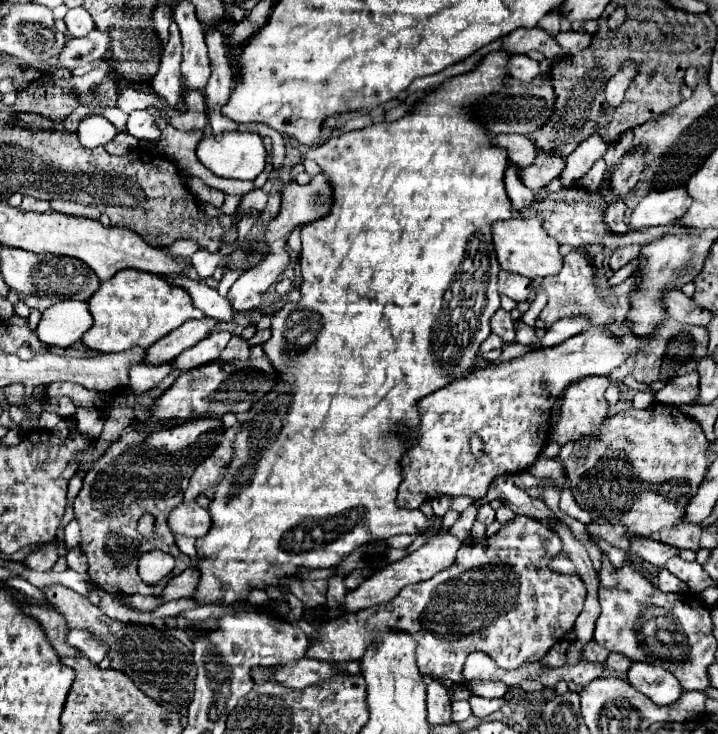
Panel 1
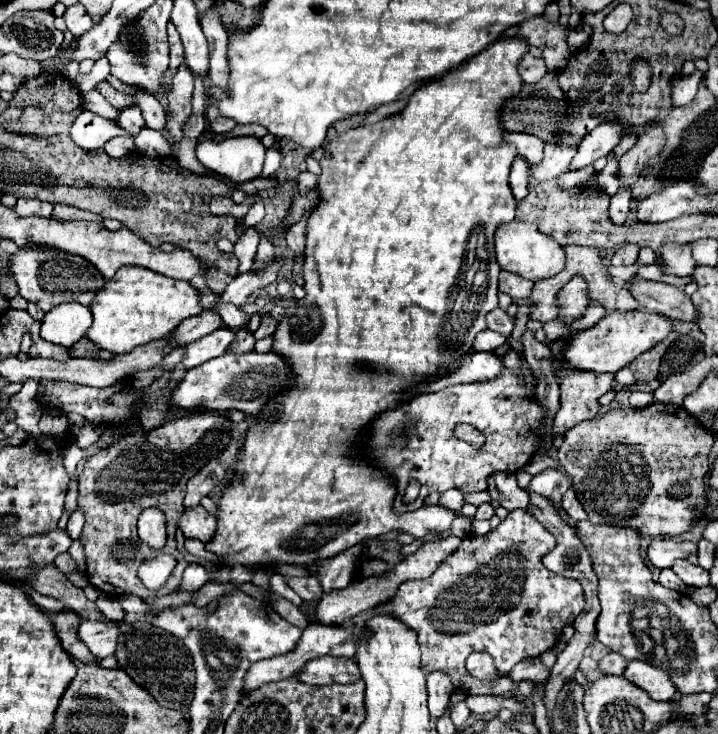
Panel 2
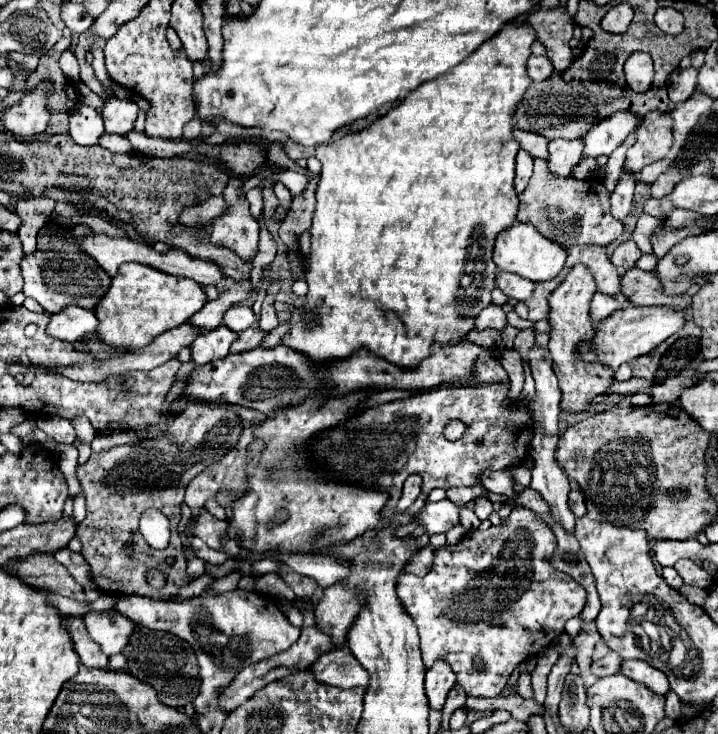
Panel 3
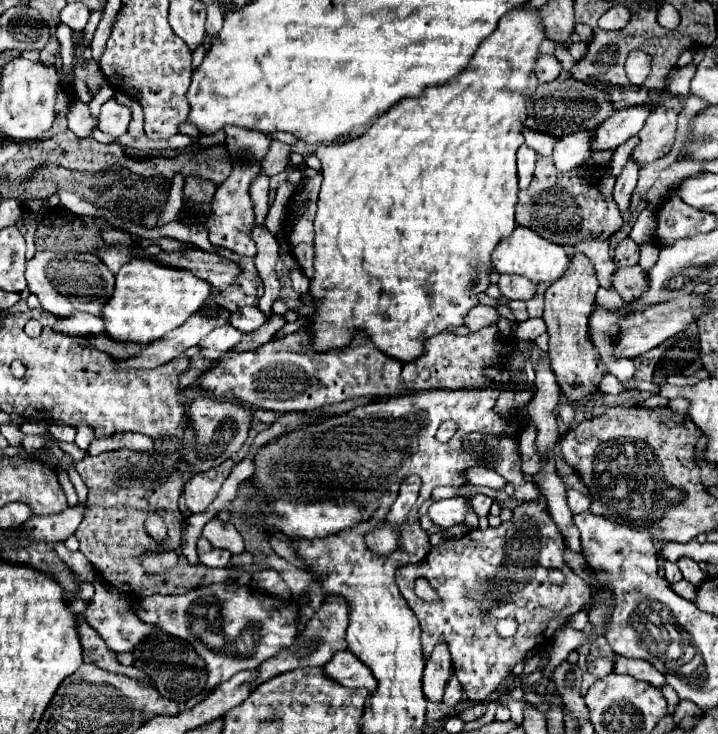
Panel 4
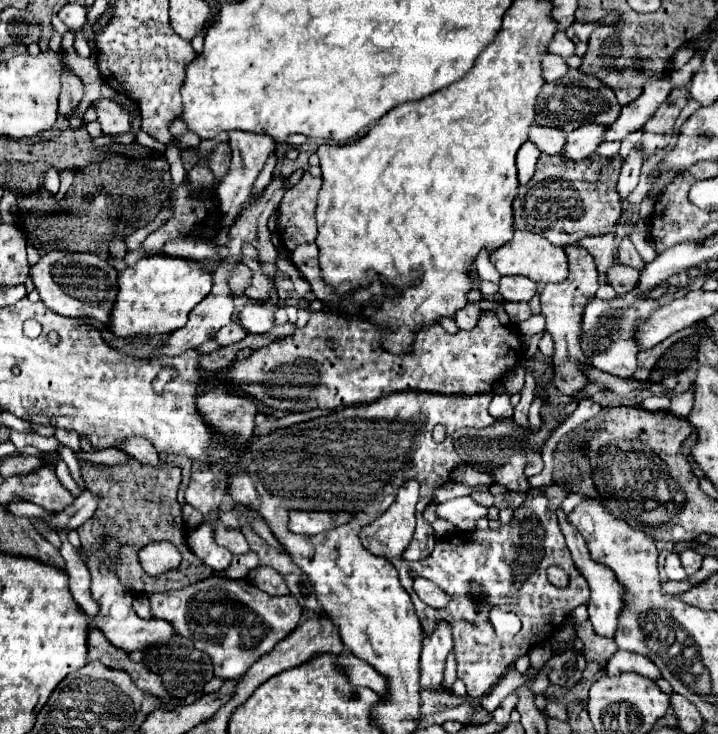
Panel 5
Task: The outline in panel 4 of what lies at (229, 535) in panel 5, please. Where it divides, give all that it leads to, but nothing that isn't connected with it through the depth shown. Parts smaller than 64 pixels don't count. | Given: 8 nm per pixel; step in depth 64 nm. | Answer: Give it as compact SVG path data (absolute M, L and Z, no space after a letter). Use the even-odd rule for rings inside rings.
M212 518L206 522L202 528L202 536L214 544L216 548L228 550L230 554L242 554L244 552L244 542L238 530L230 522L222 522L220 518Z

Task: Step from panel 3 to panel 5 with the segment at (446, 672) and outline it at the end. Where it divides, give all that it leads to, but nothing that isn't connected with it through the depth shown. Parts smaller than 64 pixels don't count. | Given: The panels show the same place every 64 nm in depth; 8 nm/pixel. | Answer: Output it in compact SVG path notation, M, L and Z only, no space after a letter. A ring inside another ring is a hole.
M438 624L430 638L424 638L422 658L420 658L420 684L424 690L438 690L444 680L444 666L446 658L452 650L452 634L448 624Z

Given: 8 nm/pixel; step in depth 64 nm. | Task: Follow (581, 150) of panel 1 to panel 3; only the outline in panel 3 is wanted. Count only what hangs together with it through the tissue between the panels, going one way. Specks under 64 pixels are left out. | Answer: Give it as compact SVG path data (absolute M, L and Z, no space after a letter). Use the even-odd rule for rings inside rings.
M614 112L610 118L596 122L582 138L582 158L598 158L612 154L624 142L624 138L636 130L636 126L638 118L632 112Z

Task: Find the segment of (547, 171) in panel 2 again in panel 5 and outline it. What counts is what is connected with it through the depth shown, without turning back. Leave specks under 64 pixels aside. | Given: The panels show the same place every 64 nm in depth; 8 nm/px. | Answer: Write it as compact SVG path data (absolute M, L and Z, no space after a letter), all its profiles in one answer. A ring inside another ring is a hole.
M586 124L582 128L568 132L566 144L564 144L560 156L564 160L572 160L572 162L586 160L600 146L604 132L606 132L606 126L600 126L600 124Z

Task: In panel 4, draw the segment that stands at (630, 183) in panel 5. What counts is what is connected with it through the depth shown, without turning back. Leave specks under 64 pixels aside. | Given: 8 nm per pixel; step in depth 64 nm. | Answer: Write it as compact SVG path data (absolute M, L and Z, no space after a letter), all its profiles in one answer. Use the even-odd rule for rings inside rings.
M626 162L620 178L616 178L616 184L614 184L614 202L618 206L620 212L626 212L628 206L630 206L630 196L636 188L636 180L638 180L638 170L640 166L636 162Z

